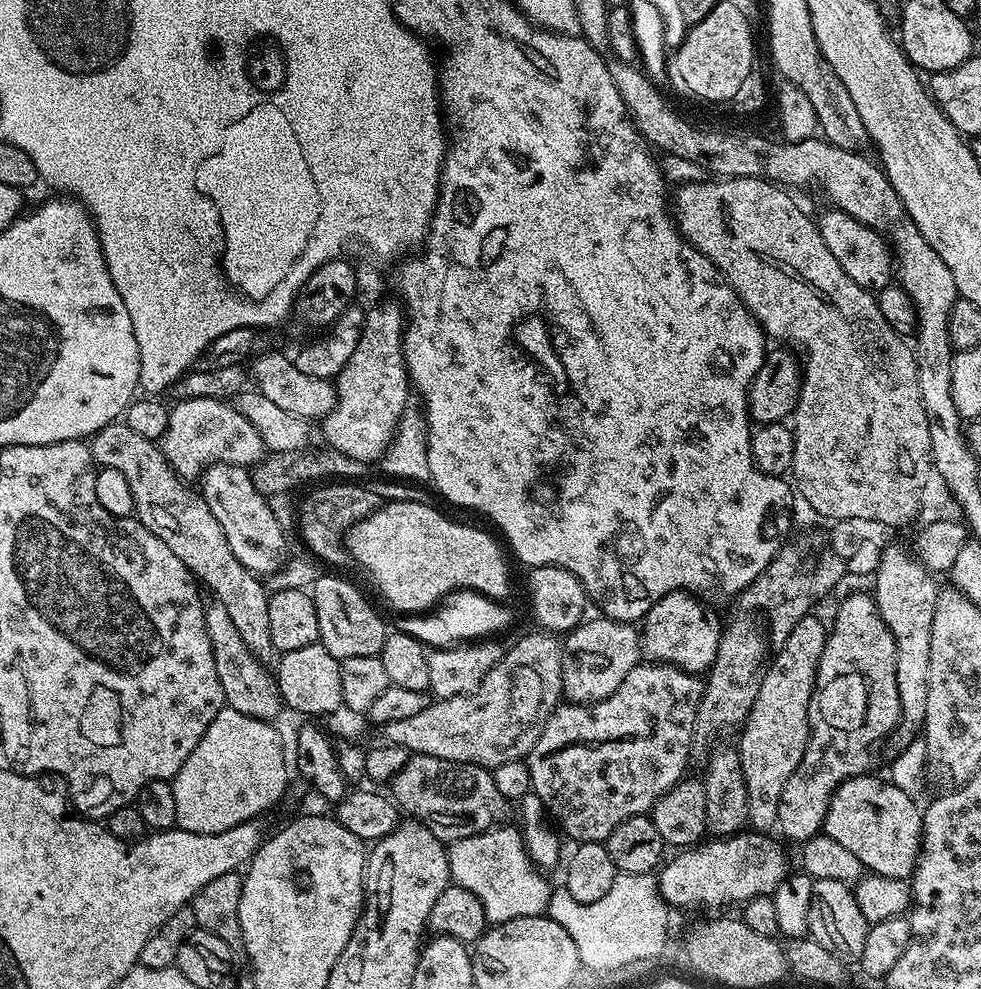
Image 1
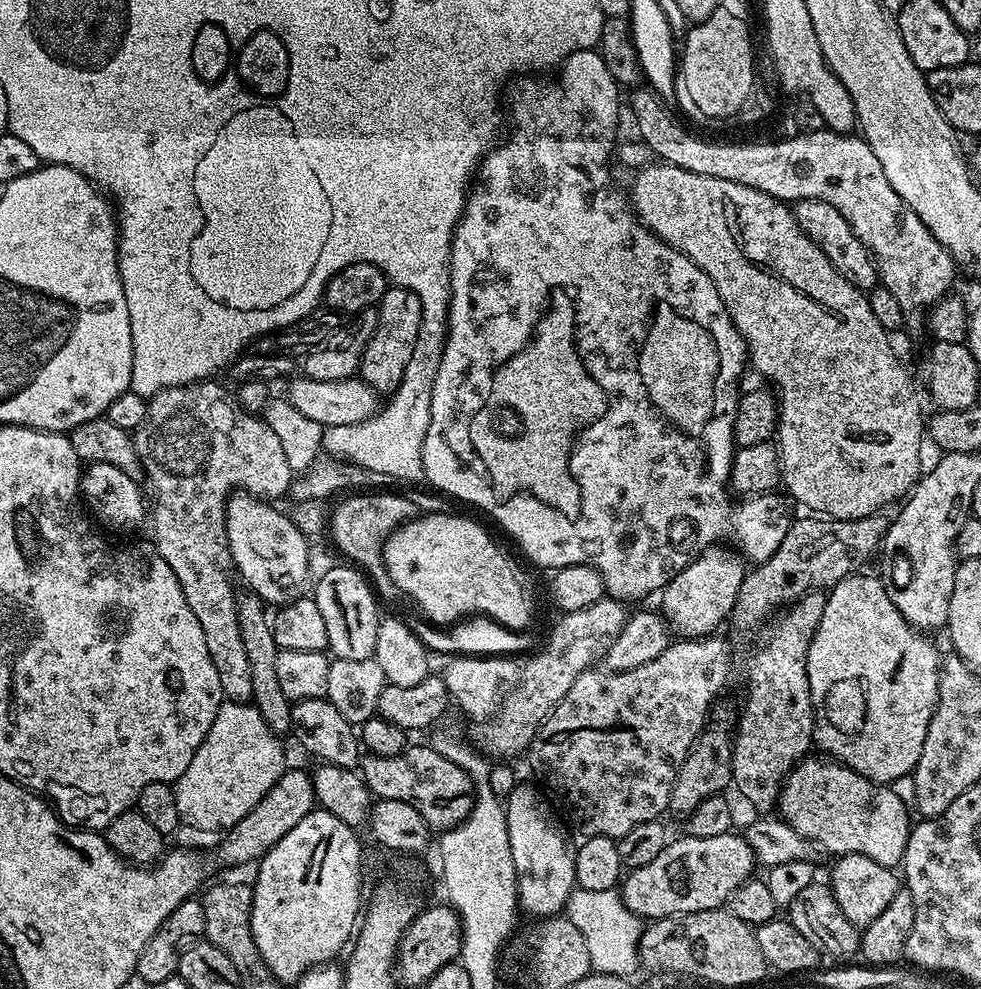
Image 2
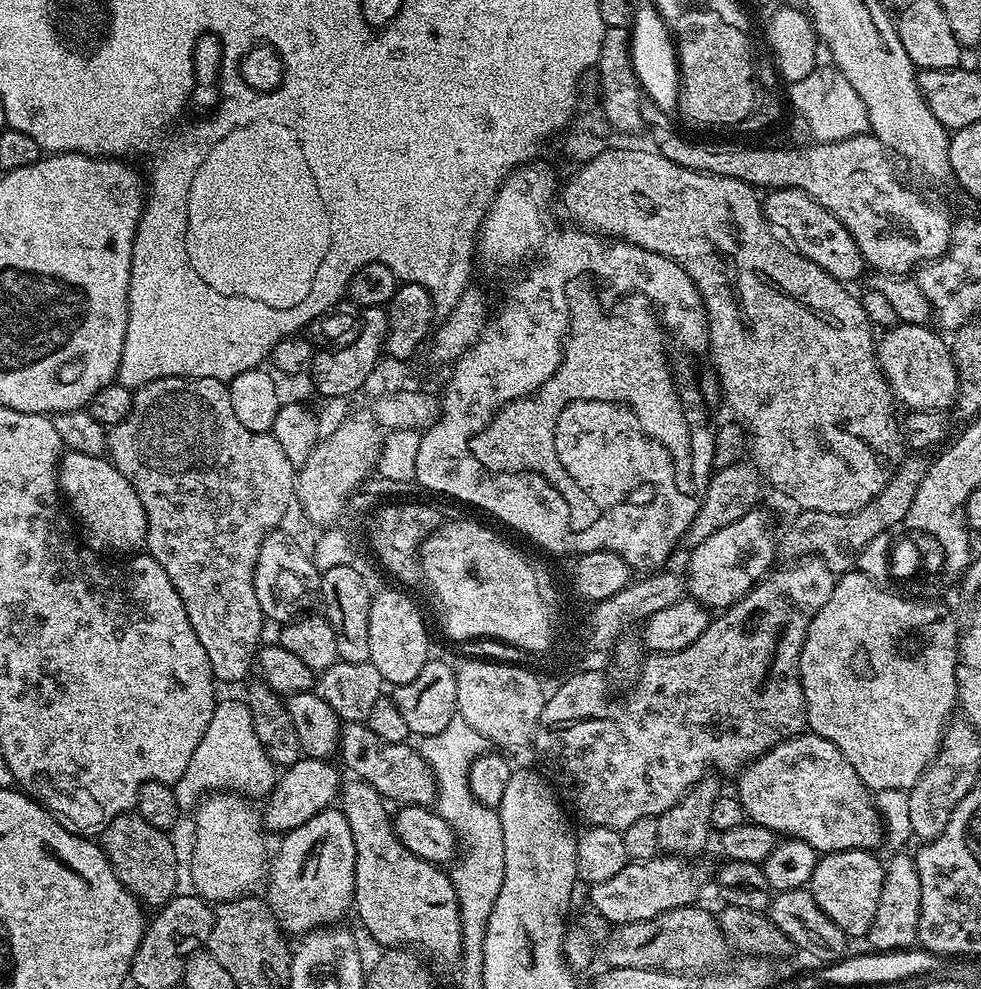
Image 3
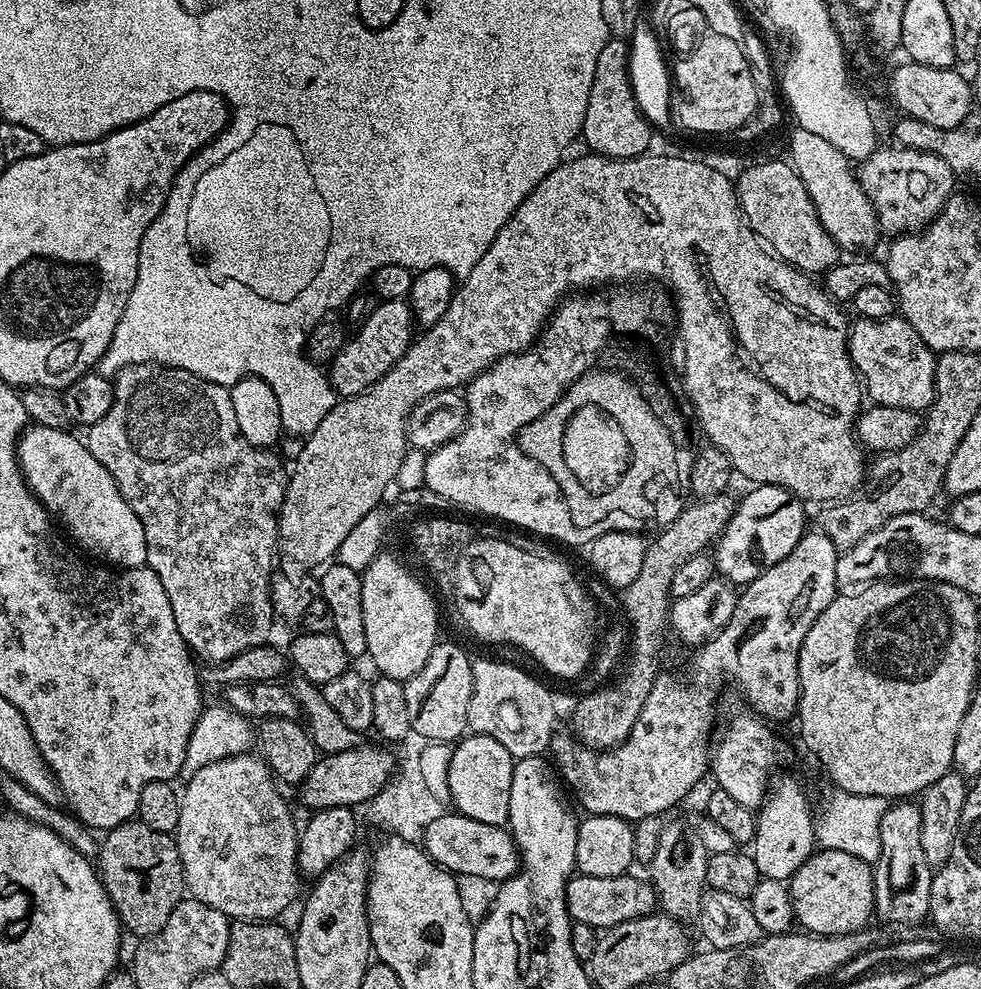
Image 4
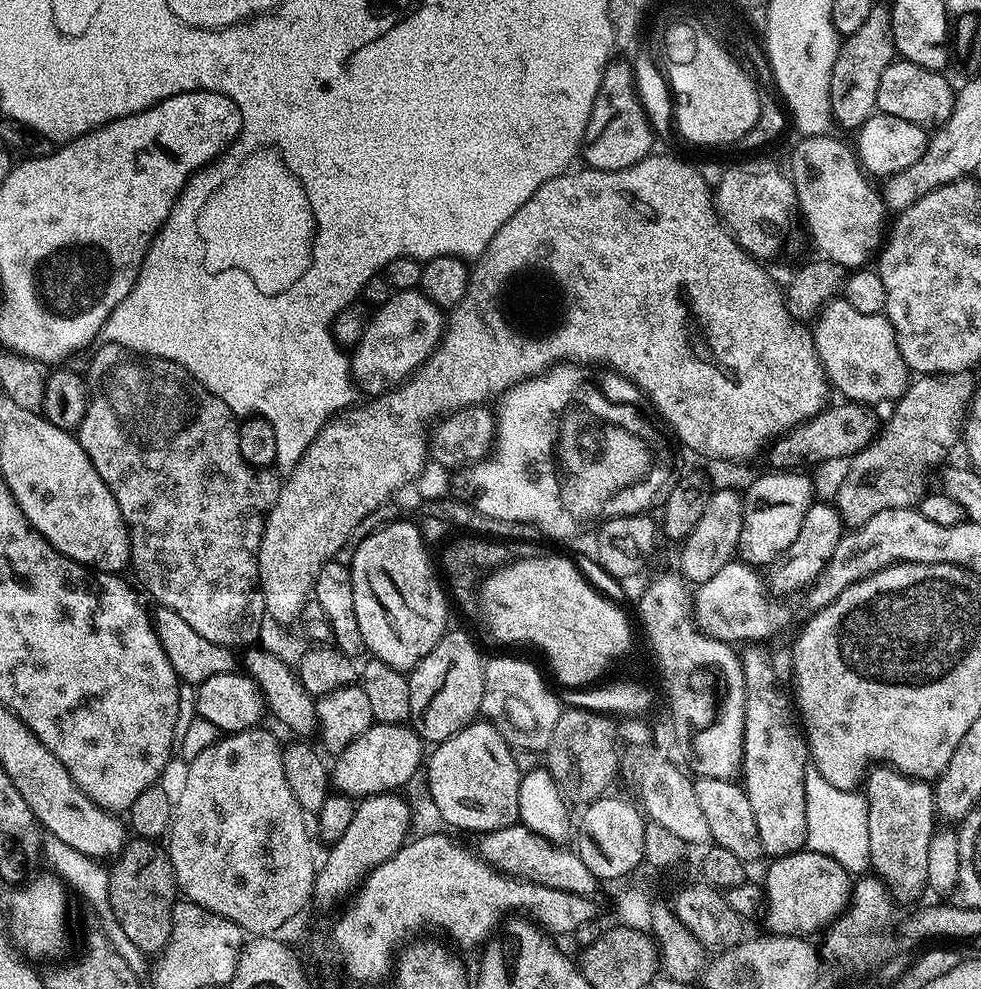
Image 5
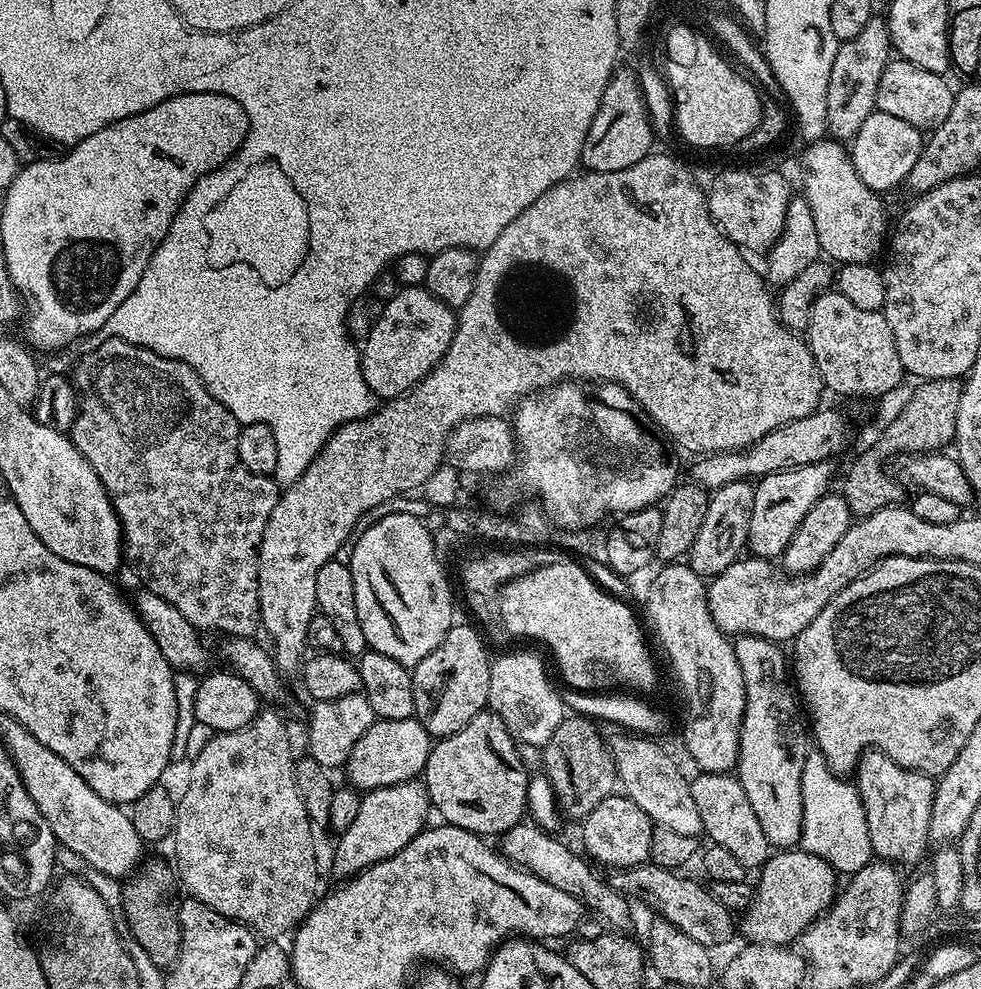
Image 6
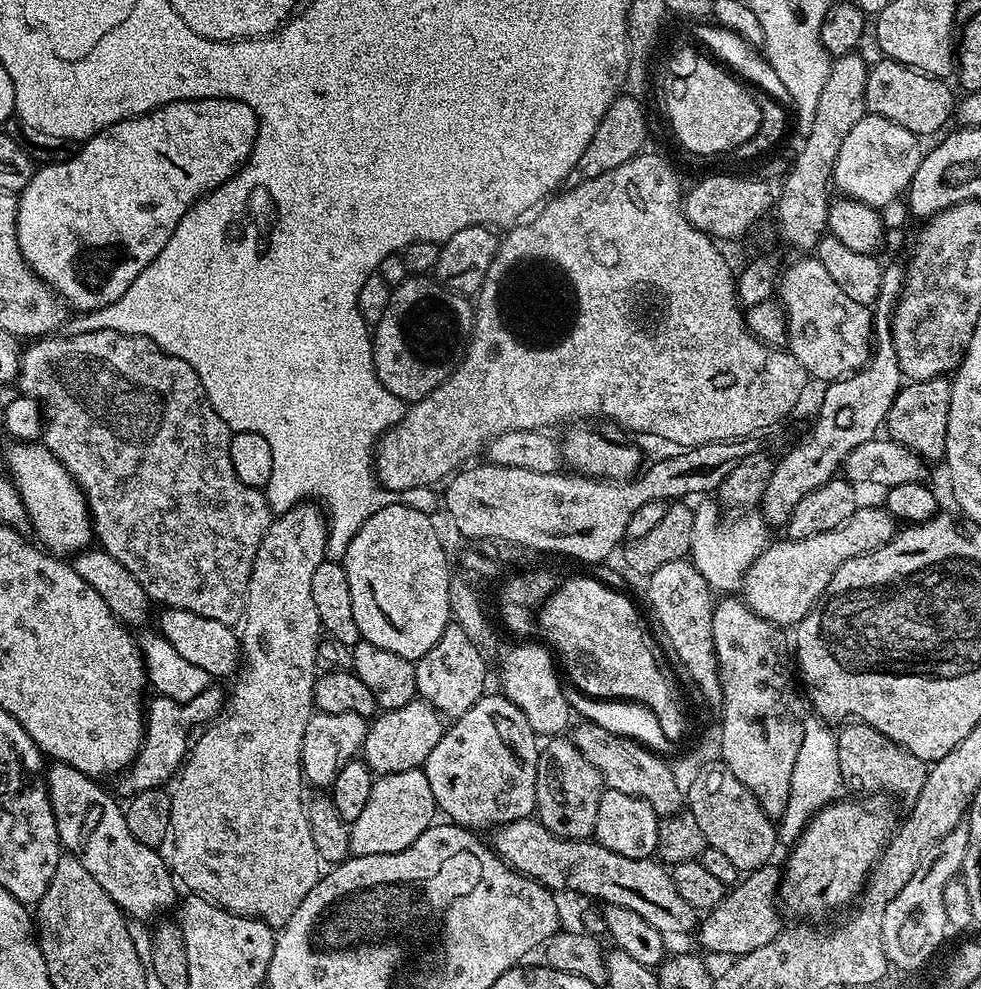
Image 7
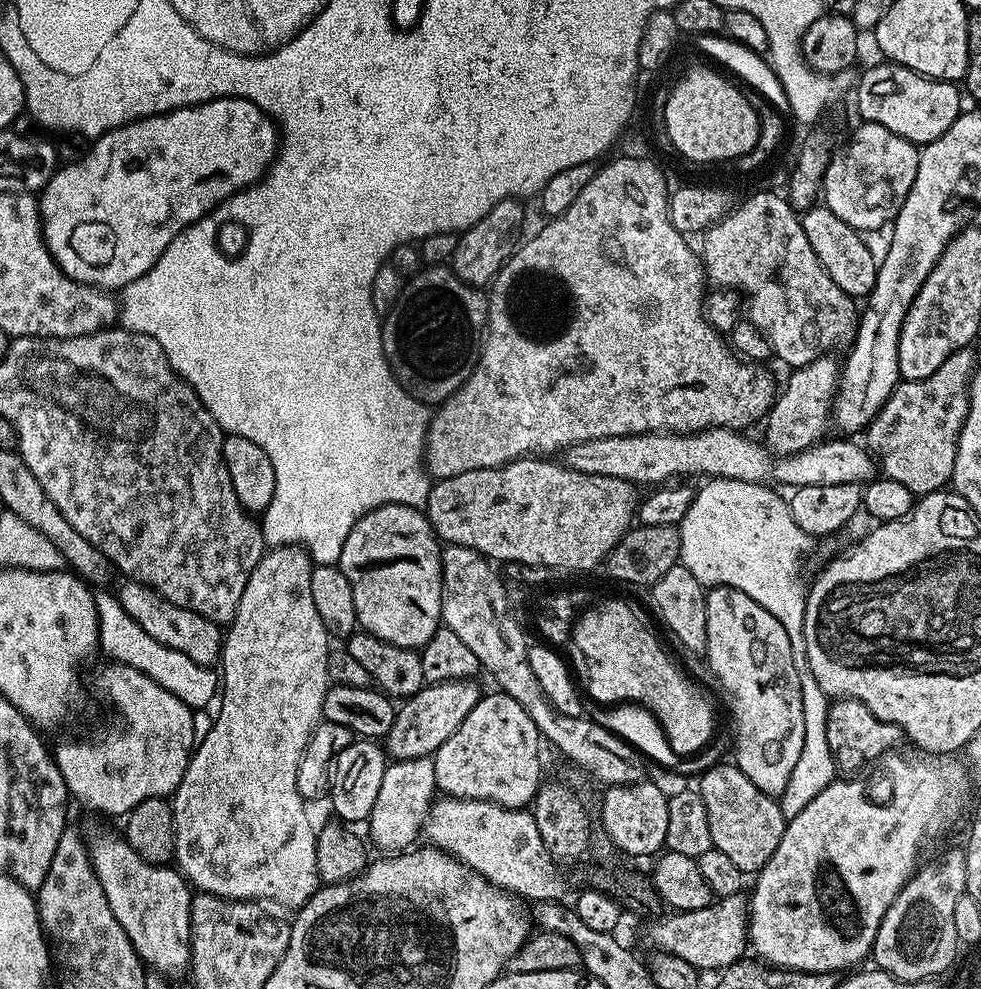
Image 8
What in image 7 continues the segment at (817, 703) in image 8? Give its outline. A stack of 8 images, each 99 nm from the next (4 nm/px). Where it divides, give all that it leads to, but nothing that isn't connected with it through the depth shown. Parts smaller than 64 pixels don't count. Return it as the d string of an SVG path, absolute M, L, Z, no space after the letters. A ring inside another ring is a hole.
M715 503L713 504L704 504L701 508L695 509L694 538L692 539L690 559L702 574L702 578L706 578L709 588L720 594L732 594L735 593L732 592L735 588L737 591L741 587L750 565L768 547L770 528L764 523L764 517L760 514L755 514L756 516L740 514L737 515L740 516L737 520L722 521L720 520L721 509ZM819 718L805 719L802 746L798 749L798 758L794 758L794 774L790 774L790 798L786 802L786 810L778 818L778 840L781 845L795 844L812 817L829 804L837 803L841 799L840 791L846 788L838 766L836 732L828 728L831 727Z

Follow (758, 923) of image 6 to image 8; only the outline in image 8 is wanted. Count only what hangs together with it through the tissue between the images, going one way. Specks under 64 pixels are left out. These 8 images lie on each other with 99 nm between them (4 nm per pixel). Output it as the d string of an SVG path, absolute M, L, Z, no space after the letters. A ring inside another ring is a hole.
M744 894L721 896L702 910L673 911L668 914L672 916L661 915L649 923L652 925L648 928L648 940L656 952L665 952L682 958L682 962L690 962L690 966L698 970L729 968L745 955L749 947L748 902L749 897Z

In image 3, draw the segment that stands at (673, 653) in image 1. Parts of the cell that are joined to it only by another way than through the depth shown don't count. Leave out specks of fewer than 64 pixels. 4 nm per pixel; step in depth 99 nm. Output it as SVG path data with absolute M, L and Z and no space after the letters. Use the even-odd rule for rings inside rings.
M760 511L747 512L738 522L722 526L718 534L710 534L710 538L691 549L692 557L686 571L686 592L691 599L709 610L723 610L737 604L768 575L773 567L772 559L778 556L778 540L775 535L772 537L772 524L767 514Z

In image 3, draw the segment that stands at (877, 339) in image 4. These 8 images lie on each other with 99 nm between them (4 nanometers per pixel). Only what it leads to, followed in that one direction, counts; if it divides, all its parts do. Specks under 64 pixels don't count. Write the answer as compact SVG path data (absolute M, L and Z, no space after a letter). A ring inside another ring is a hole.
M897 323L881 335L884 337L879 337L876 349L876 359L888 377L893 397L913 412L948 410L958 400L960 383L949 341L943 340L939 331L931 332L930 329L922 324Z

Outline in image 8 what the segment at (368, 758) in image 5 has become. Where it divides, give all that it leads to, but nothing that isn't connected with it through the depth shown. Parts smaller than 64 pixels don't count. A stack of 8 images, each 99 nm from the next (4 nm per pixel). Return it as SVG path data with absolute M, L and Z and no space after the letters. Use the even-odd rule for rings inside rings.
M475 679L451 680L445 684L425 683L418 694L407 697L397 707L394 726L390 726L388 731L387 755L392 760L409 760L435 754L442 742L446 742L446 738L450 738L450 734L454 734L454 730L466 722L466 714L470 714L470 710L474 710L480 701L482 689L476 683Z

